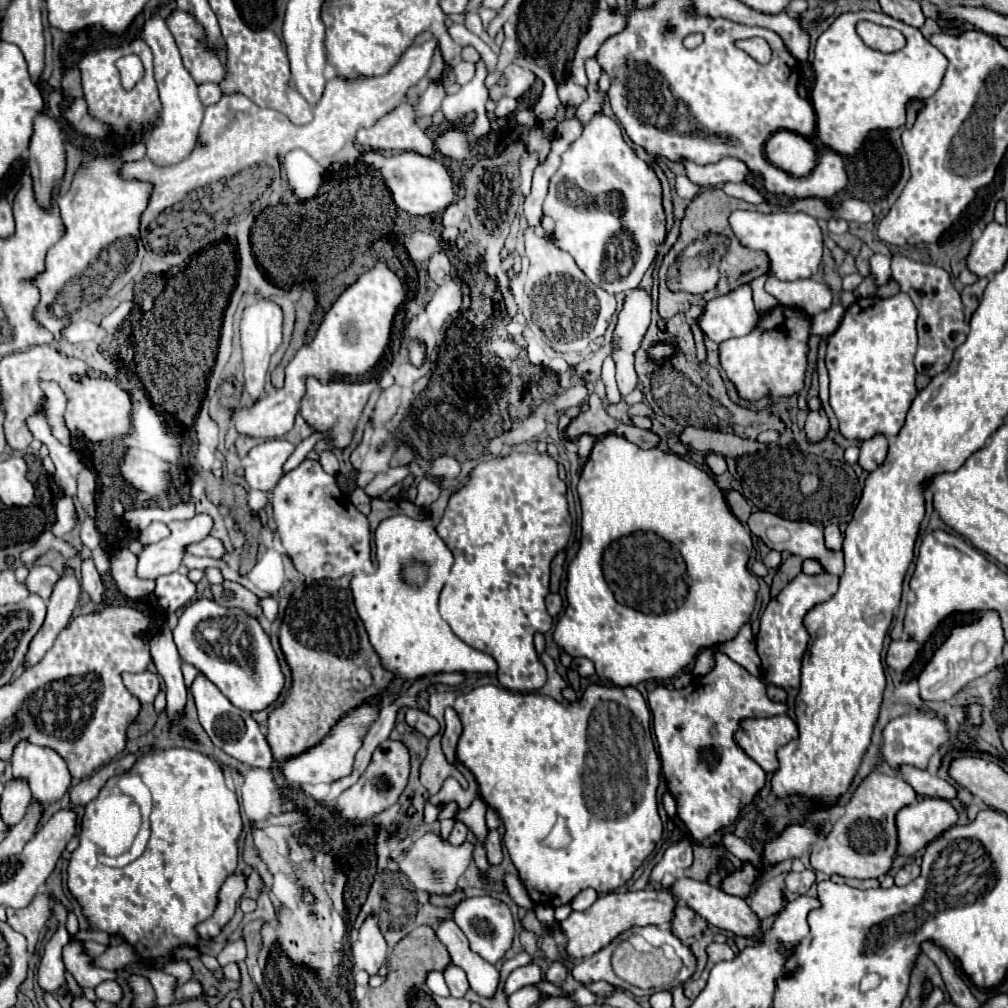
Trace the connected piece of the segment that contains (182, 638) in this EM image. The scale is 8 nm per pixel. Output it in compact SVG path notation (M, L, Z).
M198 599L196 605L198 607L188 607L188 615L184 609L174 627L174 643L182 661L194 665L242 711L254 713L272 705L284 687L284 675L260 623L240 609L226 609L208 599Z

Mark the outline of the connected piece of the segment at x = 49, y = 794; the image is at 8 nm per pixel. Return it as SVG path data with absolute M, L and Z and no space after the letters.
M20 741L10 765L14 779L24 779L30 785L32 799L40 805L62 799L70 789L68 767L54 749Z

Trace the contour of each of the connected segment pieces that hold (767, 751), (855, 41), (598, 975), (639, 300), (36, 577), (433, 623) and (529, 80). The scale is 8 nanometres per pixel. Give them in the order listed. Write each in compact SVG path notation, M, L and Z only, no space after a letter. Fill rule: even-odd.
M788 715L764 717L764 719L742 719L734 741L752 757L766 773L778 769L776 751L798 737L796 723Z
M858 11L840 15L818 41L818 55L814 47L812 69L816 83L812 89L814 113L818 109L818 133L804 137L794 131L780 129L766 141L766 157L778 169L794 175L808 177L816 167L822 147L828 147L840 155L856 155L864 149L868 133L872 129L898 129L906 121L906 101L924 99L938 91L948 67L948 59L942 51L928 43L928 39L916 29L886 13ZM858 21L872 21L894 27L906 35L906 47L892 55L868 49L856 35Z
M604 947L602 951L594 953L592 957L586 957L582 961L578 961L570 975L580 981L580 983L592 983L592 981L606 981L612 983L614 987L620 989L632 989L626 981L622 981L614 971L612 971L611 958L613 951L608 951L608 947Z
M634 289L628 293L624 307L618 315L618 325L614 333L614 359L616 381L622 397L632 393L638 383L638 375L634 371L634 351L650 325L650 307L650 295L642 289Z
M34 565L34 567L30 567L30 573L26 577L26 587L28 587L30 593L36 593L44 601L48 601L52 587L58 581L58 577L60 577L60 573L56 573L52 567Z
M442 491L440 499L430 505L430 515L426 519L412 519L408 515L384 519L374 533L378 567L368 579L356 579L356 611L382 667L394 677L388 689L378 695L380 699L388 697L396 683L438 671L496 673L498 669L494 657L460 641L438 611L438 595L454 563L452 551L436 531L436 523L444 513L450 493L452 491Z
M508 65L508 67L506 67L506 79L508 79L506 87L494 85L494 87L490 89L490 99L492 99L492 101L498 101L498 99L504 97L504 95L518 99L526 89L530 89L530 85L534 83L536 75L534 75L530 69L522 69L522 67L518 67L518 65Z

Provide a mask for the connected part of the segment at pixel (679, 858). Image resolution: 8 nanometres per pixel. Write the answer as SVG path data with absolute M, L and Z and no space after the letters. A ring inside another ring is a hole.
M682 833L680 839L664 851L664 857L652 869L650 883L662 883L664 877L668 877L668 875L678 877L690 865L692 865L692 841L686 833Z

